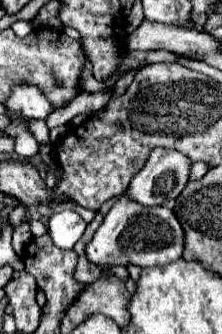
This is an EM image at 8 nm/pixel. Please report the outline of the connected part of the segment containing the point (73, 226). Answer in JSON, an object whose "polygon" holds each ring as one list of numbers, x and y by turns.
{"polygon":[[74,211,52,213,48,217,48,235,52,237,54,245,60,249,72,249,76,241,82,237,86,223]]}

